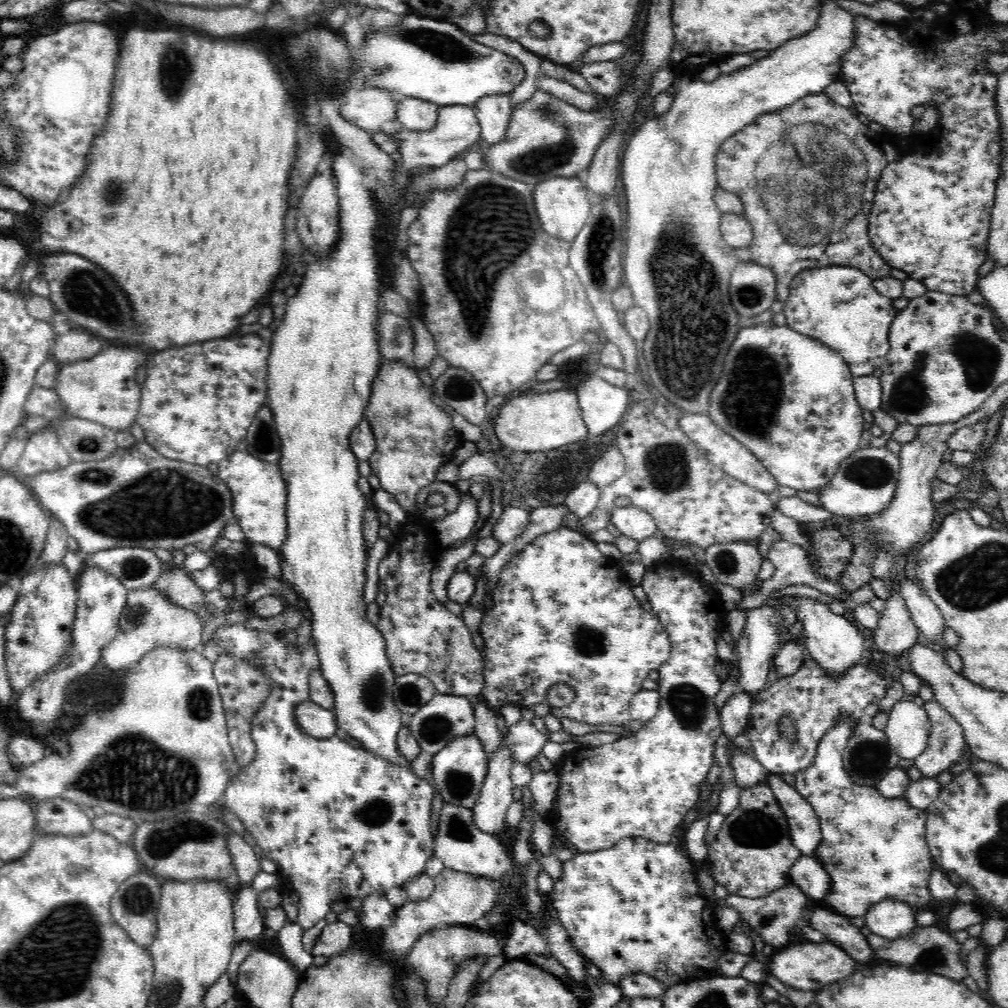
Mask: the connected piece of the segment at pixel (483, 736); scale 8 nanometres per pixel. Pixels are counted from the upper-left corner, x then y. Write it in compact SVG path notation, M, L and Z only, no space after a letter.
M480 696L473 697L472 703L476 718L474 733L482 741L489 760L491 754L499 747L503 739L503 735L498 730L498 724L496 724L499 714L488 703L484 703L484 699Z

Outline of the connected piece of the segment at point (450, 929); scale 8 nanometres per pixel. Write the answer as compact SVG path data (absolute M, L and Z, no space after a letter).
M462 925L444 926L423 934L409 951L403 963L411 967L418 977L426 983L426 997L437 1003L444 1001L449 991L450 979L456 974L457 966L468 957L482 956L490 958L502 953L503 944L489 932Z

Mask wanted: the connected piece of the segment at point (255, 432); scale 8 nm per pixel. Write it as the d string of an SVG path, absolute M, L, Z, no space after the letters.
M265 404L258 410L245 436L248 442L247 452L266 462L280 462L281 442L276 431L271 407Z

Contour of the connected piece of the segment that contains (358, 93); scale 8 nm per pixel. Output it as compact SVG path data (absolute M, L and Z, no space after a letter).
M350 87L340 94L338 101L342 118L372 134L380 131L384 122L396 118L398 100L390 99L378 87L364 90Z

